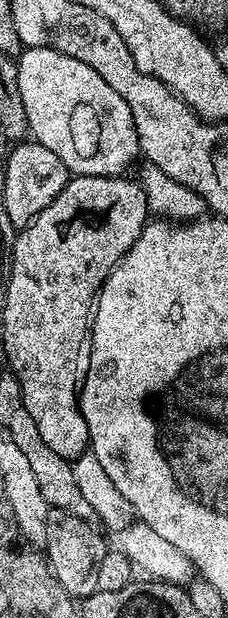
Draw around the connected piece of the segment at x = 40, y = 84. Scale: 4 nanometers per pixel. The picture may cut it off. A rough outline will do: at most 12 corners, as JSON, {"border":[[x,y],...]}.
{"border":[[25,48],[28,132],[73,174],[140,153],[126,99],[86,63]]}

